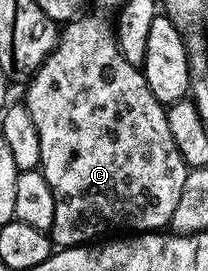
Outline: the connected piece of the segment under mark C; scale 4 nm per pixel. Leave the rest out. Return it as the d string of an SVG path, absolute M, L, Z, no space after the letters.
M82 16L69 21L61 29L58 45L48 54L48 58L38 67L38 73L25 85L26 97L24 103L28 114L32 114L32 122L36 122L36 134L40 134L40 158L42 163L40 171L42 177L48 182L52 190L52 198L56 202L56 214L52 218L52 226L48 233L51 241L59 249L76 248L89 245L97 236L105 237L107 234L126 234L129 228L135 228L135 233L157 232L169 225L176 210L176 204L180 199L180 192L183 189L184 180L188 171L184 158L180 158L180 150L176 150L176 142L172 142L172 133L168 130L168 118L166 108L148 90L148 82L144 78L139 65L128 62L122 53L122 47L118 44L116 28L102 16Z

